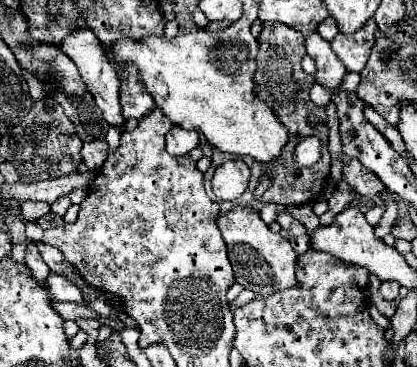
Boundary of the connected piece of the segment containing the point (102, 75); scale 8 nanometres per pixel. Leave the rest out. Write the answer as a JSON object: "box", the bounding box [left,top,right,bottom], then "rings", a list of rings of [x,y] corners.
{"box":[61,25,125,127],"rings":[[[77,25],[75,29],[69,31],[67,37],[63,37],[61,41],[61,51],[73,59],[73,63],[77,65],[81,79],[85,81],[89,93],[95,97],[97,107],[103,111],[103,117],[107,123],[121,127],[125,123],[125,119],[121,117],[121,105],[119,105],[119,77],[117,71],[113,67],[113,63],[109,61],[105,47],[101,45],[101,41],[97,39],[97,35],[93,33],[93,29],[85,27],[85,25]]]}

